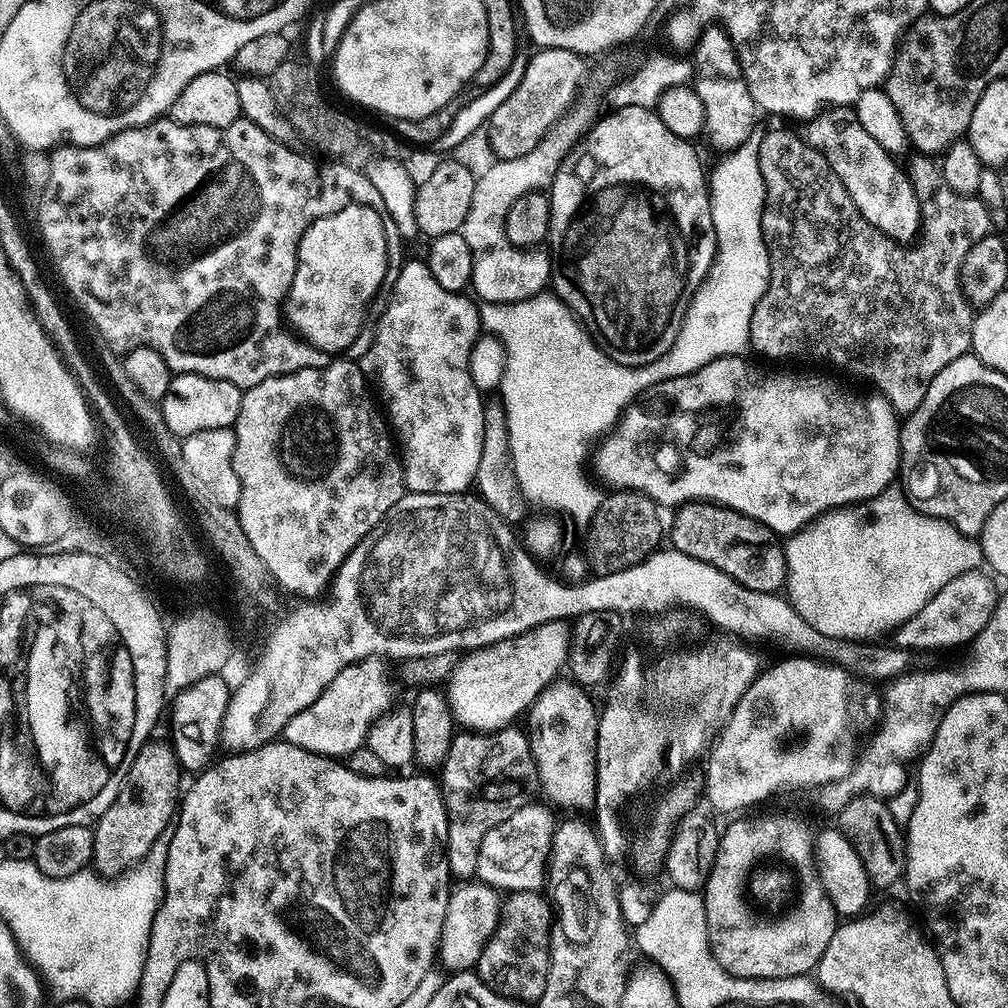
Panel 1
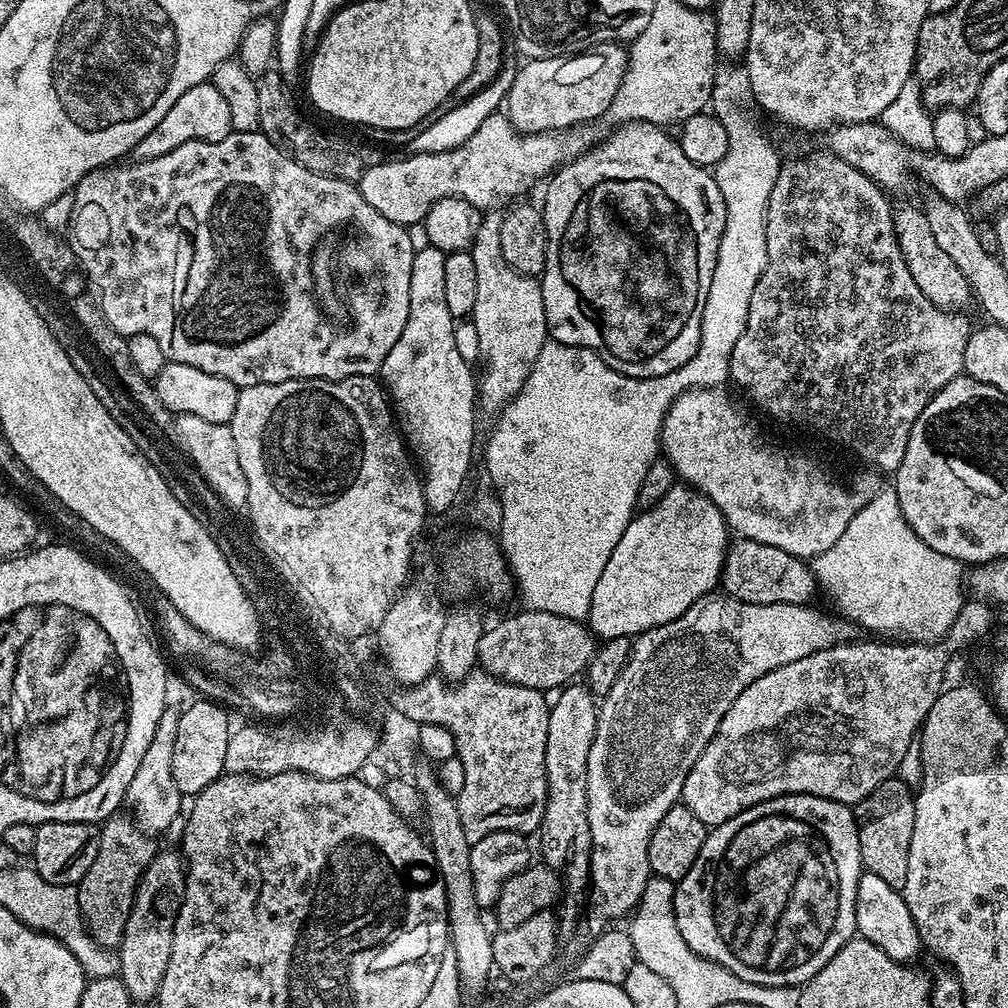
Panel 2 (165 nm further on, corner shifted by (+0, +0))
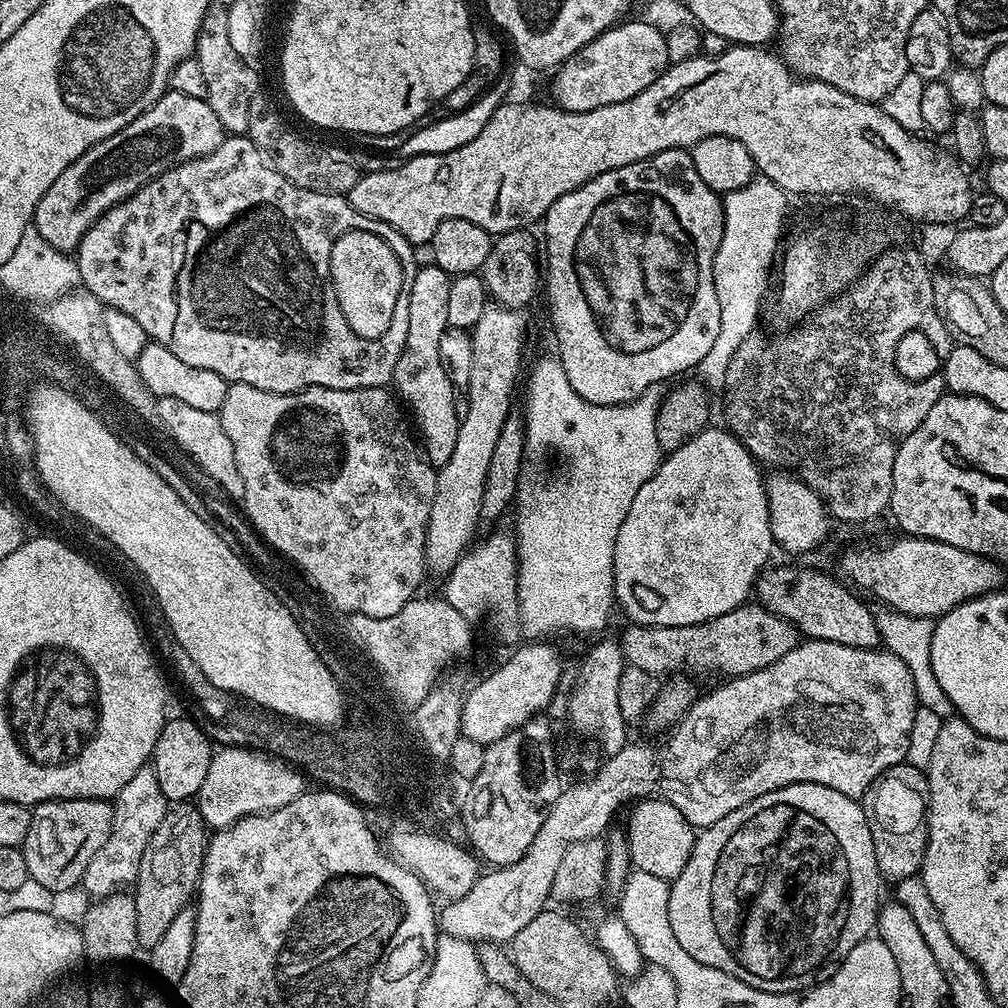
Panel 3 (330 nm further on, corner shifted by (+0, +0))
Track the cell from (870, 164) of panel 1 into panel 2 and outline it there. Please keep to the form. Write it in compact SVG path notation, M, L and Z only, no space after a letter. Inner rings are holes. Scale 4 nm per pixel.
M899 208L892 213L896 241L902 250L902 258L906 258L906 266L910 266L910 274L914 282L918 282L918 290L934 302L934 306L945 310L960 310L970 300L970 289L962 270L954 266L954 261L938 247L934 233L930 231L930 222L926 222L926 214L919 208Z

